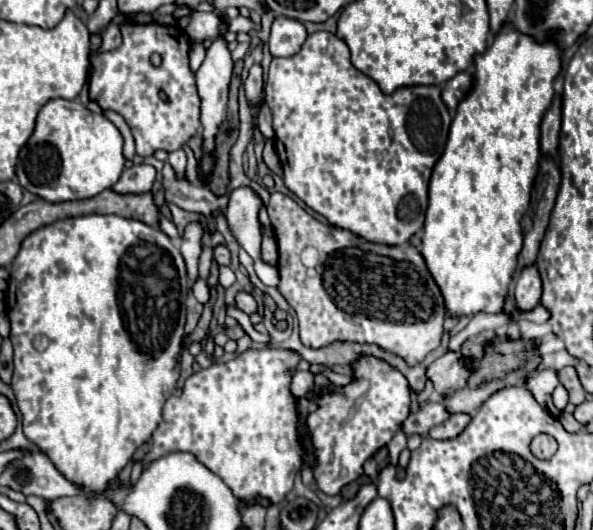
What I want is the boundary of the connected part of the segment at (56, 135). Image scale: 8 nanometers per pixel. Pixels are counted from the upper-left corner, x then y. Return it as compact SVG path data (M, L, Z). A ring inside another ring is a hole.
M51 99L37 115L37 125L27 141L27 145L19 153L17 163L17 177L23 189L27 189L33 195L43 197L51 203L61 201L75 201L75 199L89 199L117 183L121 177L121 171L125 167L123 157L123 137L119 129L103 115L91 113L83 103L79 101L67 101L67 99Z

